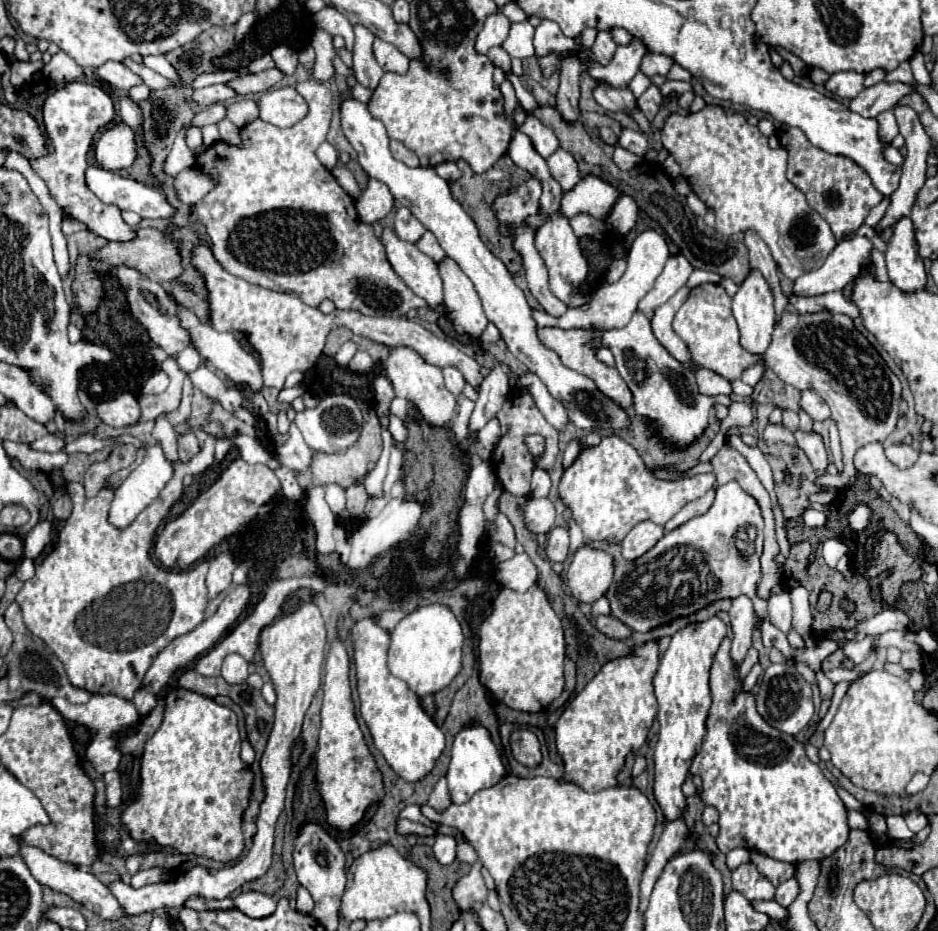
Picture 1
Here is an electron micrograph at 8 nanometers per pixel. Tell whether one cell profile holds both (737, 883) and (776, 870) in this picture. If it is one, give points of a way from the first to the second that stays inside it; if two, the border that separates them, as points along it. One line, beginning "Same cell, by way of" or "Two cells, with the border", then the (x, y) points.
Two cells, with the border (751, 862), (754, 863), (754, 865), (758, 866), (758, 869), (760, 870), (760, 873), (762, 873), (762, 875), (765, 875), (775, 886), (777, 886)

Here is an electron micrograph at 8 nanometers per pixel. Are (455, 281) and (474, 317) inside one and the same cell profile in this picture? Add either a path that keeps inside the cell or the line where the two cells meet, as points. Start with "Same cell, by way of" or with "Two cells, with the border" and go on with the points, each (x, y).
Same cell, by way of (469, 306)

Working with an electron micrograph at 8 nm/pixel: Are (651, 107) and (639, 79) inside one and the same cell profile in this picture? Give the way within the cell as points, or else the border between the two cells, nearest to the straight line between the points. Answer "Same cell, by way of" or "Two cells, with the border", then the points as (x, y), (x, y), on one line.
Two cells, with the border (637, 98), (652, 83)

